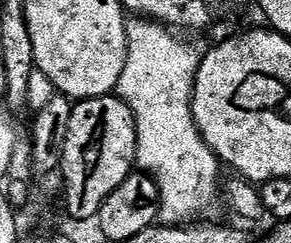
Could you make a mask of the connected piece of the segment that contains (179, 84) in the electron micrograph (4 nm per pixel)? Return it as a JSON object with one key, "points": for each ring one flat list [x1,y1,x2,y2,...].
{"points":[[132,19,126,24,128,54,126,67,116,84,115,96,130,107,136,120,136,165,160,187,159,220,166,225,186,225,199,222,222,197,222,162,200,134,192,114,192,92,196,86,196,73,202,60,201,50,179,41,177,34,167,25,151,19]]}

